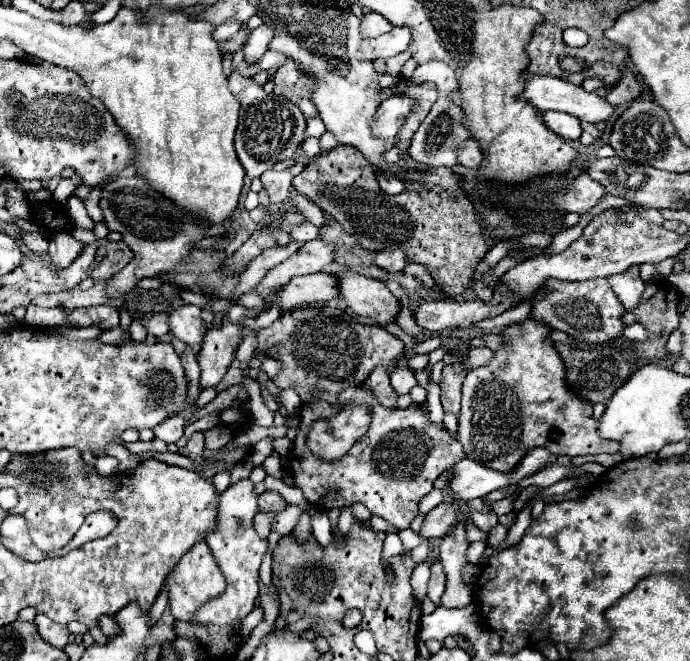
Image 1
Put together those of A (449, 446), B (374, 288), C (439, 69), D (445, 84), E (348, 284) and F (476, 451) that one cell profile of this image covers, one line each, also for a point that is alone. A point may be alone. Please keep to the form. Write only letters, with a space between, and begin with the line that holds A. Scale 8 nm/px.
A
B E
C D
F

